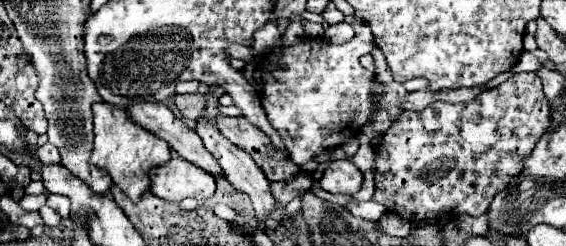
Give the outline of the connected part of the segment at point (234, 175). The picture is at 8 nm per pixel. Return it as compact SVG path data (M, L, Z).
M211 85L211 87L203 93L205 109L203 109L203 119L201 119L201 121L197 123L197 127L195 127L195 133L201 137L203 145L213 153L213 157L217 157L217 161L219 161L221 169L225 171L225 177L229 179L229 183L231 183L237 191L243 191L243 193L247 193L247 195L251 197L253 207L255 207L255 217L257 217L257 221L261 221L261 225L263 225L265 219L269 217L271 209L275 207L273 195L269 193L269 181L267 181L265 173L255 165L255 161L251 159L251 155L245 153L241 147L233 145L233 143L217 129L215 123L217 123L217 119L219 119L221 115L219 115L219 99L217 99L217 95L211 91L211 89L215 89L215 87L219 87L219 85Z

